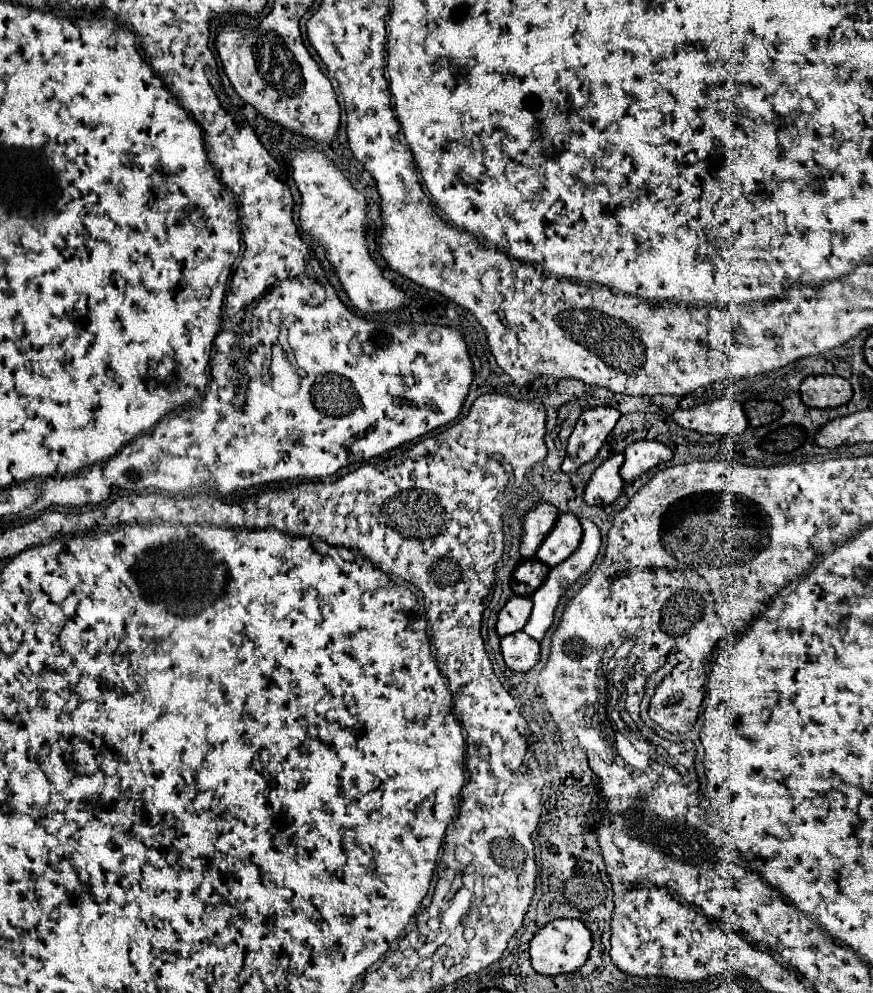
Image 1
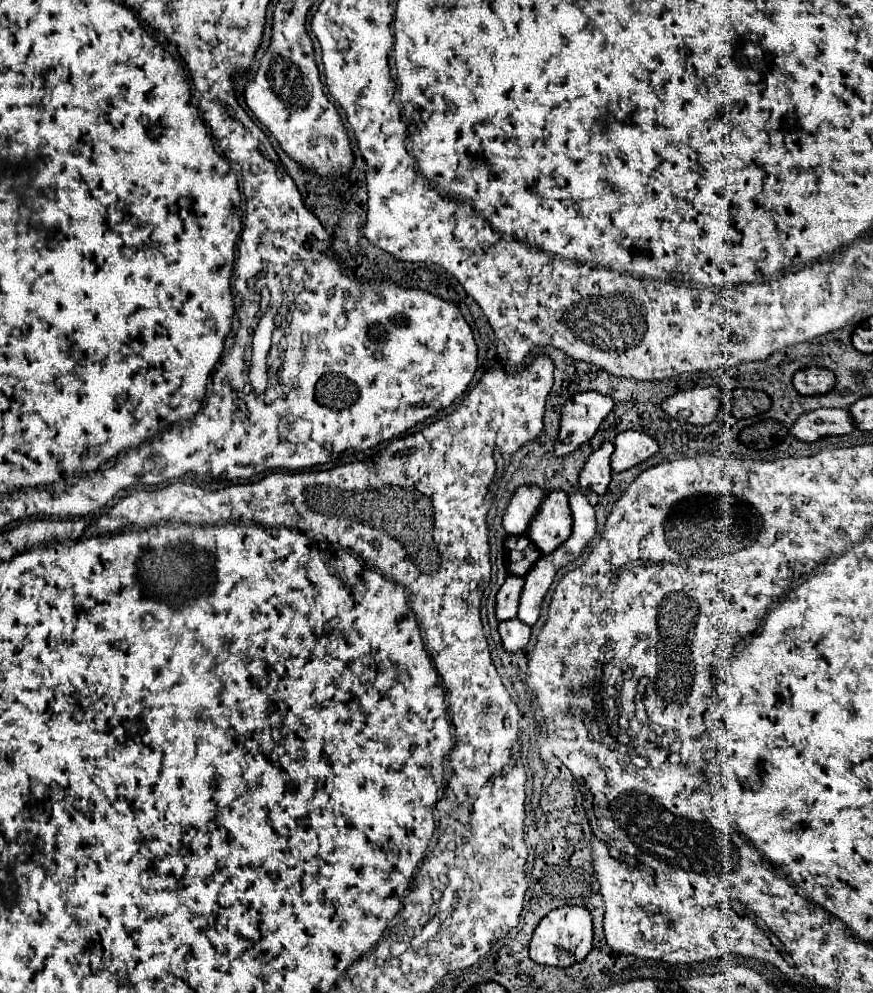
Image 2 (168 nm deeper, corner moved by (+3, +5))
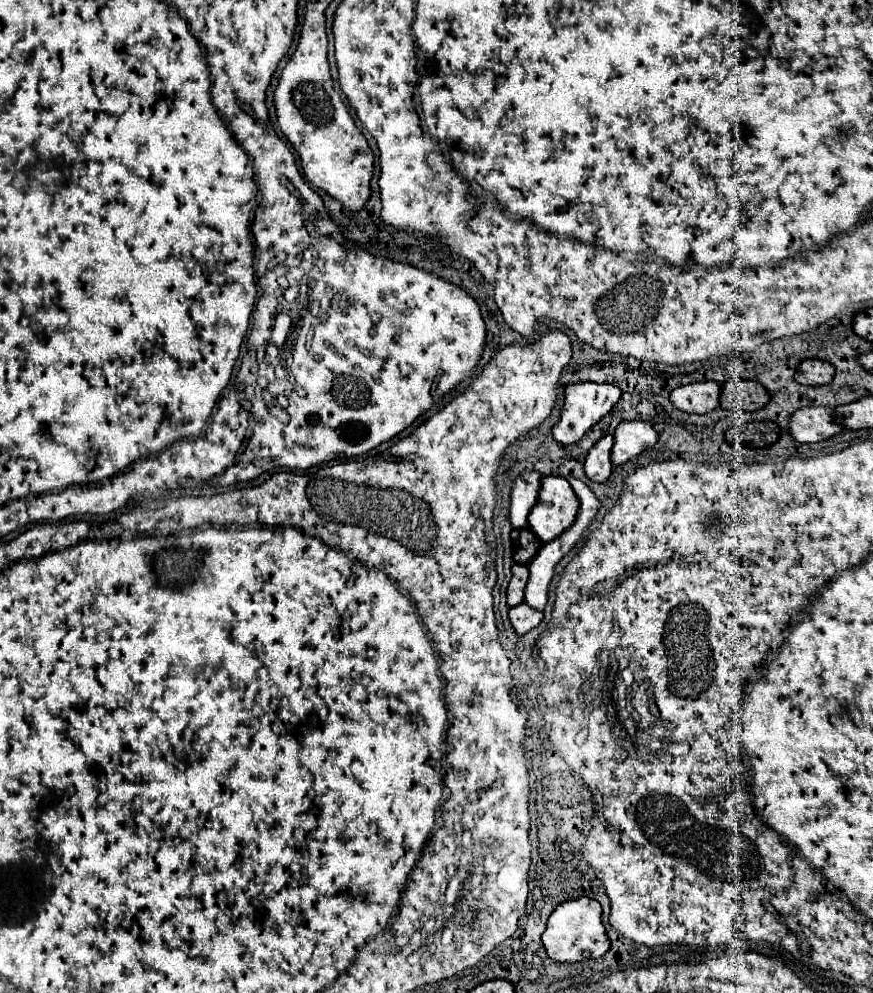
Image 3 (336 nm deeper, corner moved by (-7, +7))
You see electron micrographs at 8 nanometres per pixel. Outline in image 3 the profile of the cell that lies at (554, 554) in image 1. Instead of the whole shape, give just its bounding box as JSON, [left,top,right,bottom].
[528,477,578,541]

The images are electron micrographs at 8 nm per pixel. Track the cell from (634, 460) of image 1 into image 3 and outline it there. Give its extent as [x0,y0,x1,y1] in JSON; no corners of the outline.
[612,421,658,465]

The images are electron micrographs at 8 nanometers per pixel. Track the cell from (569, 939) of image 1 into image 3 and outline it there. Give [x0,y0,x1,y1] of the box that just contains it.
[542,897,610,963]

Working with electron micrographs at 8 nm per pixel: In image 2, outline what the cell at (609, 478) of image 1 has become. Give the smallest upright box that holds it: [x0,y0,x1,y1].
[580,443,614,495]

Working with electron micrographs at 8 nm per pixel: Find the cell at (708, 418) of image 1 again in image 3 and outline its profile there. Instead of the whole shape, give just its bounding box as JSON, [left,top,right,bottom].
[670,381,720,413]

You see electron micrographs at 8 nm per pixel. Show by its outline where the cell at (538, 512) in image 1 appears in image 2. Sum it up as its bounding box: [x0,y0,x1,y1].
[502,485,546,535]

